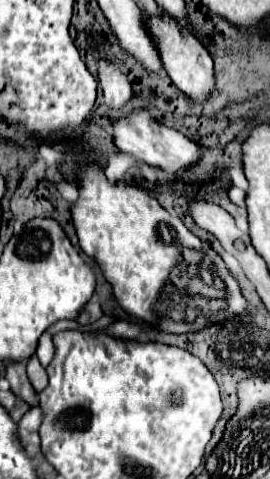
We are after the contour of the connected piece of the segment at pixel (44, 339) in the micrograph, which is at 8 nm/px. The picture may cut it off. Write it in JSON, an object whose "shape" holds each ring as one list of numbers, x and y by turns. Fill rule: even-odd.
{"shape":[[44,333,44,335,40,337,36,355,38,355,38,359,40,359,40,363,42,363,44,367,52,361,52,357,54,357,54,343,52,343,52,335,50,335,50,333]]}

